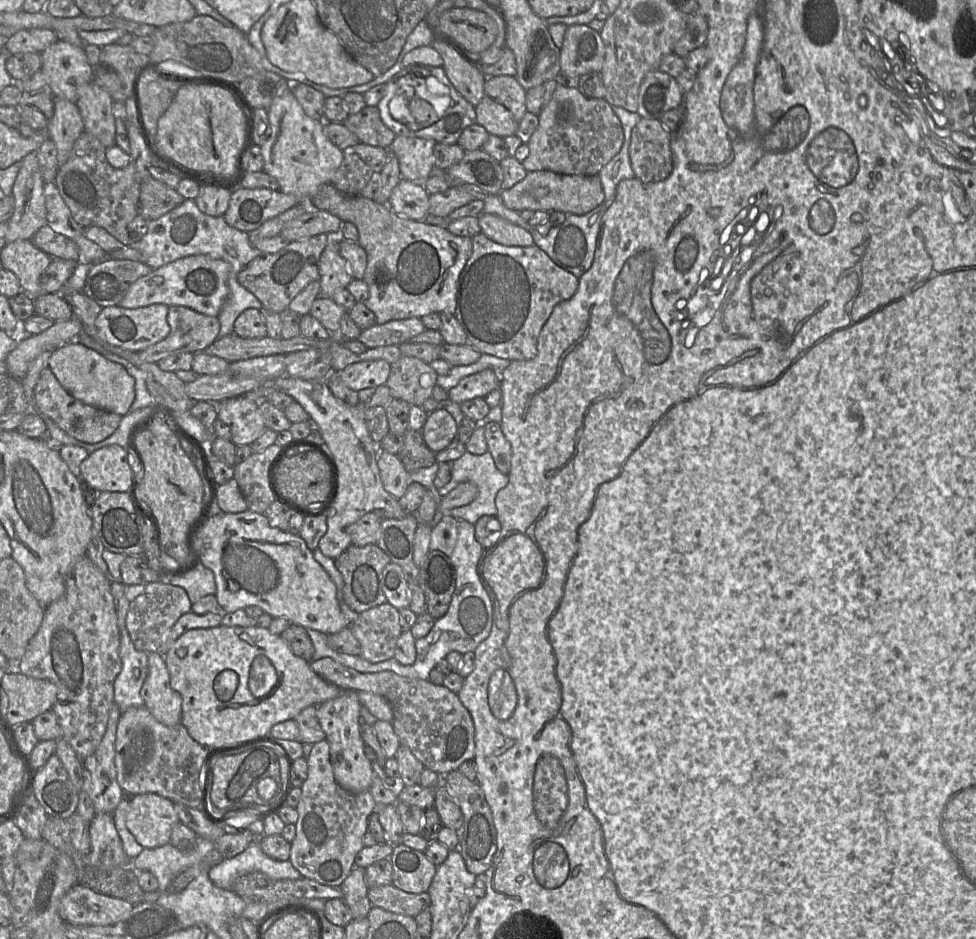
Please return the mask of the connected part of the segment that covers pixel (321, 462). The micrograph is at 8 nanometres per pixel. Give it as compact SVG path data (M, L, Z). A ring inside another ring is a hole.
M296 446L290 449L275 470L276 486L279 492L292 501L305 507L324 504L331 496L333 470L327 460L309 446Z

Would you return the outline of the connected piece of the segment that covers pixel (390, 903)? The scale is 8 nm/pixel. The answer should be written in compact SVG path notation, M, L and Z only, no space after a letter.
M392 884L368 888L367 896L372 907L412 918L431 904L431 898L427 892L412 894Z

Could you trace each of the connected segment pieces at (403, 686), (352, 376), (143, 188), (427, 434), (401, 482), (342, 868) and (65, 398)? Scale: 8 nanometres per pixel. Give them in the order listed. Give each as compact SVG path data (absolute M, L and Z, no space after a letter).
M325 657L309 662L310 668L327 682L342 689L342 691L365 691L384 697L392 707L392 726L400 744L410 749L413 755L428 769L444 777L468 759L475 756L475 726L471 714L460 701L458 694L444 685L434 685L429 680L411 679L400 676L392 671L377 673L361 673L344 666L335 660Z
M382 359L355 362L339 371L344 384L356 392L385 384L389 374L390 363Z
M152 177L140 183L139 215L155 220L179 206L185 198L176 189Z
M444 410L427 412L421 435L427 448L434 453L446 449L457 438L455 420Z
M380 451L377 465L384 489L396 499L401 498L411 481L399 457L386 451Z
M327 740L313 744L307 763L308 776L301 786L302 796L296 807L296 835L291 842L289 860L303 877L340 887L355 867L355 857L364 847L363 837L368 832L368 818L378 805L370 790L353 793L337 783Z
M49 367L42 370L34 388L31 410L47 415L68 435L89 444L101 442L112 435L122 418L116 413L95 408L74 398L62 387Z

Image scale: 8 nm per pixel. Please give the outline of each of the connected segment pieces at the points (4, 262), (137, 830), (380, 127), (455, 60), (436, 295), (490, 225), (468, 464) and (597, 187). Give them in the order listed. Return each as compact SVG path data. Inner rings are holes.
M31 239L15 240L1 248L1 268L13 272L22 291L32 299L45 293L40 286L40 278L51 260Z
M156 793L132 796L126 815L126 826L144 848L170 843L174 825L180 822L174 803Z
M365 106L360 112L350 115L343 124L354 133L359 142L370 146L389 149L396 135L383 123L377 106Z
M433 40L435 48L443 59L442 68L454 88L474 107L479 104L484 95L485 75L481 69L465 61L448 45Z
M331 183L323 184L311 197L311 206L327 211L343 222L353 223L358 229L358 243L367 254L363 280L369 288L364 304L375 315L376 323L391 320L421 318L430 313L455 313L457 281L472 253L472 239L453 235L447 229L426 222L399 216L389 205L379 204L360 195L346 195Z
M481 213L478 216L481 232L492 241L504 246L532 246L531 234L524 228L494 214Z
M466 450L460 458L452 462L451 479L445 486L438 489L438 494L444 497L459 483L471 482L477 486L478 496L468 505L452 508L449 511L442 511L443 515L450 515L457 520L465 520L473 525L484 515L496 517L495 497L497 492L507 485L508 481L508 474L503 474L498 470L489 451L481 455L474 455Z
M549 170L527 172L525 178L513 187L502 190L499 196L503 204L514 211L530 209L546 212L562 211L566 214L584 215L604 201L604 190L597 174L566 175Z

